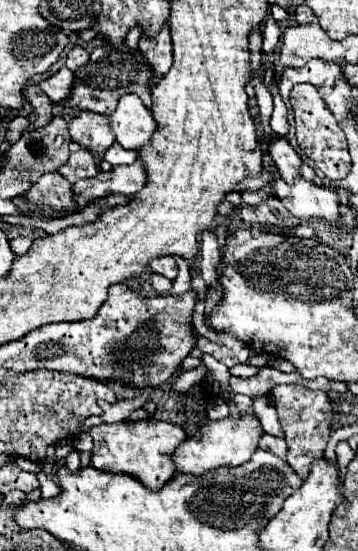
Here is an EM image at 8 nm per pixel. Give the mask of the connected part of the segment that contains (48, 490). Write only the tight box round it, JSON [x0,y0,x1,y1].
[36,471,60,499]

